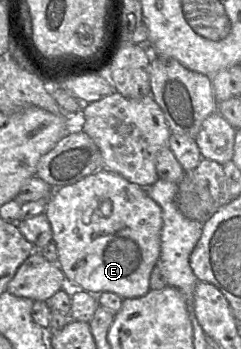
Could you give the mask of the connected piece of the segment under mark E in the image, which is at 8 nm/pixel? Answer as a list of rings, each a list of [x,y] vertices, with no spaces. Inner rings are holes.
[[[100,169],[74,184],[54,188],[44,213],[51,226],[52,240],[56,244],[58,265],[67,280],[68,287],[75,288],[75,290],[84,290],[93,295],[98,295],[102,292],[112,292],[119,295],[122,299],[139,298],[148,293],[150,290],[151,272],[160,257],[163,219],[160,206],[147,194],[145,188],[129,182],[117,173]]]

